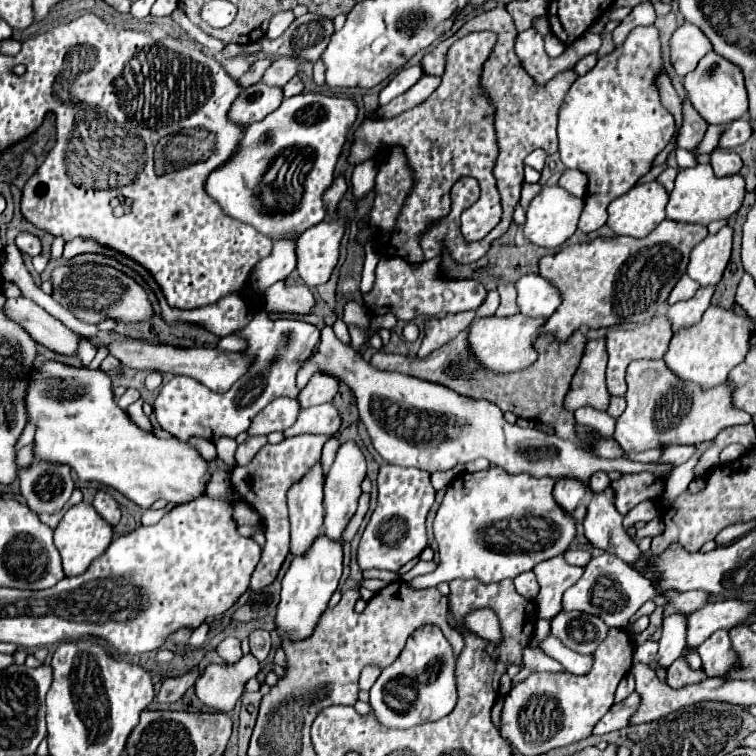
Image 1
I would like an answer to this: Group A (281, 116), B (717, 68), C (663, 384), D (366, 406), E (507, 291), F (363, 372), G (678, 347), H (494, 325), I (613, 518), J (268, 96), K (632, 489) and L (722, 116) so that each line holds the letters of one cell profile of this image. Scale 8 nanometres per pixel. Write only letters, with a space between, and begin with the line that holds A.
A
B L
C
D F
E
G
H
I
J
K

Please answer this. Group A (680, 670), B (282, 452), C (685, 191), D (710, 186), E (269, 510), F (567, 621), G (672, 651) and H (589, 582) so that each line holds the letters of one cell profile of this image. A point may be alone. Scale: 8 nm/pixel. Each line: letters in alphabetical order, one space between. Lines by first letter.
A
B E
C D
F
G
H

